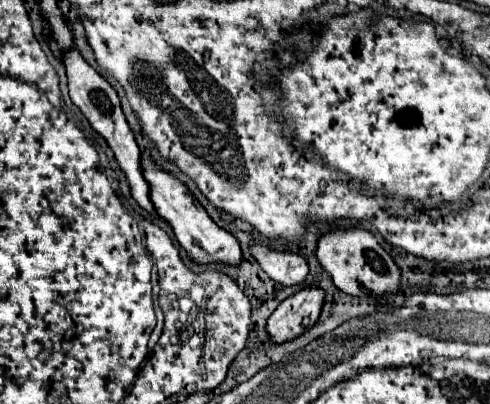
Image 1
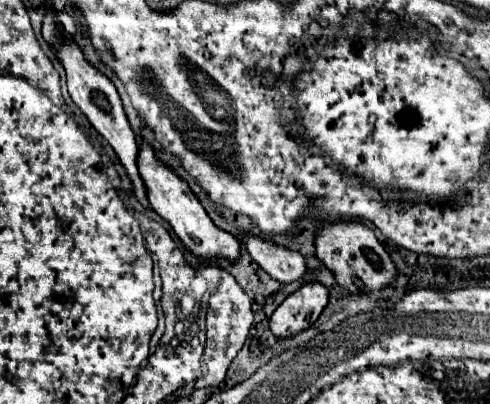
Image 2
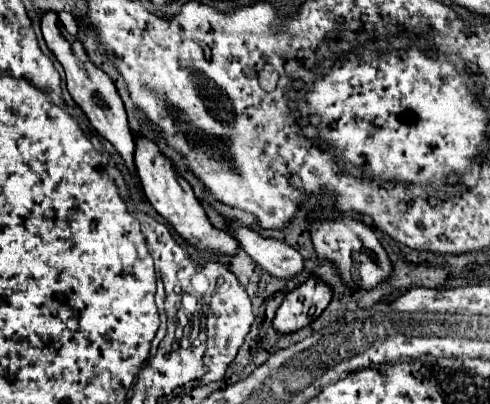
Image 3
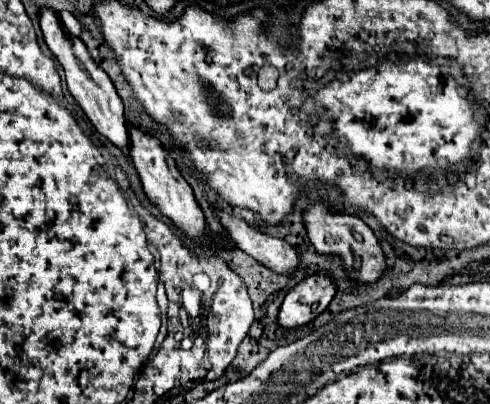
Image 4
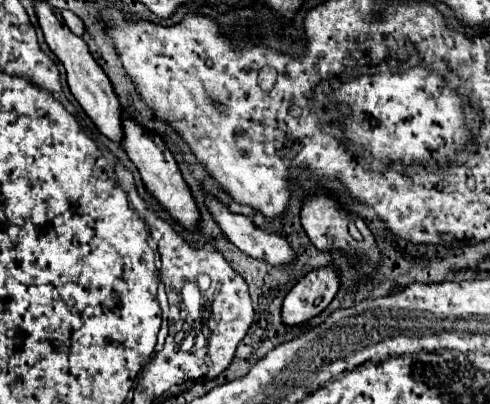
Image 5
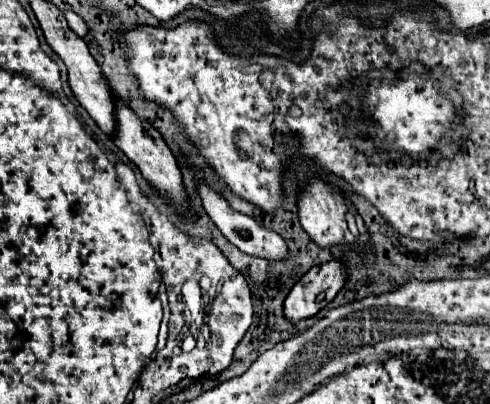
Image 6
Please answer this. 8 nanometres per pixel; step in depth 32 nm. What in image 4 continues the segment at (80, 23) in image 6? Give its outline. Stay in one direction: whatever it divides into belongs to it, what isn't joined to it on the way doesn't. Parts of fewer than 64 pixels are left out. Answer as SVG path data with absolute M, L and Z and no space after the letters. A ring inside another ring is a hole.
M62 10L62 12L60 12L60 18L62 18L62 22L64 22L64 26L68 28L68 32L70 32L70 34L80 36L80 32L82 32L82 24L80 24L80 20L78 20L72 12Z

